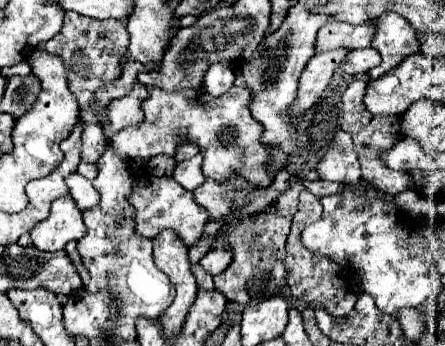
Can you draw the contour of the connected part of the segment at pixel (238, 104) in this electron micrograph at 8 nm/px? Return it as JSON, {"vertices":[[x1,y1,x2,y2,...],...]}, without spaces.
{"vertices":[[232,86,220,98,212,98,204,88,190,88,180,92,148,88,148,92,150,96,142,102,144,122,136,128,122,130,116,134,116,138,112,138,120,154,132,160,148,160,158,154,173,157,180,142,194,142,204,154,202,170,206,178,222,182,226,176,240,174,250,182,260,182,260,186,268,186,272,182,264,168,268,150,260,144,262,126,252,120,248,110,248,90]]}

